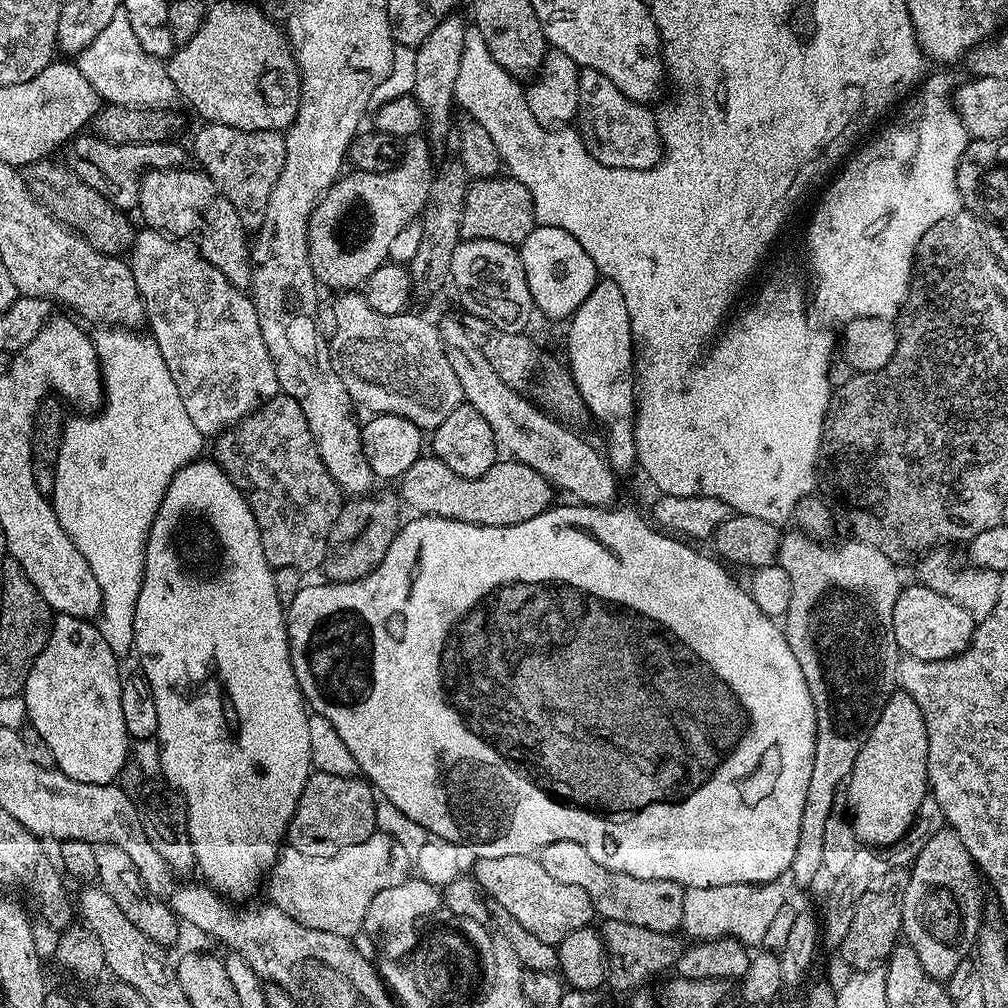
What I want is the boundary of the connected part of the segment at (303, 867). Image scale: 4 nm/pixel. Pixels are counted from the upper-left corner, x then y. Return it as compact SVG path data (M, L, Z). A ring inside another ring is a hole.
M379 830L366 842L346 846L346 850L338 850L330 858L311 860L306 854L284 846L266 876L267 899L282 914L302 926L310 926L310 930L356 938L360 928L362 932L365 927L366 910L370 910L375 895L390 890L390 886L402 886L402 882L410 879L413 868L413 857L390 834Z

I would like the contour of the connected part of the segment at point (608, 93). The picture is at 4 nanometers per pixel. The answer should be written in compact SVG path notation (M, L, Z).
M583 69L580 73L580 110L578 131L586 150L602 166L646 170L653 168L664 154L664 143L660 140L657 113L651 112L647 103L631 100L598 70Z

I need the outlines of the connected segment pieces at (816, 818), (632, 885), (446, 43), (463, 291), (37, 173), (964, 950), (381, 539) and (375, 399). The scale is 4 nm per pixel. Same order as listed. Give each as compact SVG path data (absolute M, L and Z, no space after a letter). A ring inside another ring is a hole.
M795 530L796 532L792 532L783 537L780 542L780 555L778 557L778 565L786 570L786 573L790 574L790 581L791 581L791 597L790 597L790 604L789 610L785 615L782 617L782 631L784 637L786 638L786 642L790 646L790 650L794 650L794 658L798 658L798 666L802 666L802 678L806 678L806 686L810 690L810 698L814 702L814 714L816 715L816 741L814 742L814 766L810 766L810 786L806 786L806 806L802 806L802 822L798 825L798 846L794 849L794 862L792 863L792 867L790 869L790 877L792 876L791 883L795 885L797 884L800 888L808 888L811 886L812 883L815 882L819 876L822 876L824 872L824 867L822 866L822 849L824 849L824 842L826 835L826 821L831 818L834 814L834 809L832 808L836 804L836 795L841 795L842 792L842 785L847 781L848 776L854 770L854 762L858 758L858 750L862 750L862 746L866 742L866 738L870 734L870 730L874 730L874 722L878 722L878 718L882 714L882 710L886 706L886 702L892 697L892 693L897 691L898 688L898 673L900 670L900 662L902 659L902 653L900 648L896 644L896 639L894 638L894 602L896 601L896 596L900 593L900 589L902 587L902 581L900 581L900 572L898 569L897 561L891 560L890 558L886 558L886 554L882 554L882 550L874 550L874 546L870 546L869 544L861 544L859 540L855 538L848 538L848 541L845 544L824 544L828 542L821 542L817 537L803 531L803 530Z
M550 842L550 846L540 849L538 858L542 867L549 872L558 882L566 882L570 886L578 886L590 894L590 902L594 906L596 916L601 921L613 920L614 922L630 922L630 926L646 926L646 930L675 933L682 922L682 908L684 893L683 884L669 880L647 880L634 878L634 874L622 874L618 870L610 870L602 866L602 862L594 862L586 846L578 846L578 842Z
M460 14L447 16L426 38L415 47L415 79L411 95L419 105L426 121L426 135L429 141L444 140L448 136L448 119L452 116L456 99L458 66L462 66L462 54L468 28Z
M465 240L454 250L451 283L464 303L464 312L493 324L500 332L524 332L534 315L520 253L513 245L493 240Z
M47 158L27 167L24 177L32 196L56 220L82 235L94 249L111 256L127 253L137 233L128 221L129 213L115 208L104 195L82 182L67 165L60 164Z
M947 826L943 827L926 846L923 846L922 854L918 854L918 858L910 866L908 885L904 891L904 901L902 902L902 922L900 923L902 936L907 944L912 947L914 954L918 954L918 962L922 962L922 970L926 970L926 974L930 974L941 982L948 981L951 975L954 974L954 970L957 969L958 964L963 960L969 959L970 953L973 951L976 943L977 935L982 927L982 921L980 921L980 886L976 882L976 876L978 880L978 869L973 864L970 854L966 850L966 846L962 846L962 838L958 838L955 830Z
M395 491L380 492L359 497L355 502L348 502L341 507L338 518L328 535L328 545L322 565L322 572L333 584L354 582L370 574L386 558L390 542L394 542L396 533L402 527L400 508L402 501Z
M344 290L339 293L337 300L333 301L335 310L335 332L329 337L329 352L331 354L331 368L338 374L338 378L342 378L342 386L346 386L346 390L351 394L353 401L361 409L369 408L369 413L379 414L388 413L390 415L398 415L404 419L409 419L421 430L434 430L438 426L442 426L442 422L446 422L446 417L452 413L464 400L464 391L458 382L458 374L454 374L454 366L450 366L450 358L444 356L444 343L440 337L439 327L435 323L431 324L428 320L423 320L420 316L412 316L411 311L402 314L378 314L374 310L374 306L370 306L370 302L366 302L366 298L359 291Z

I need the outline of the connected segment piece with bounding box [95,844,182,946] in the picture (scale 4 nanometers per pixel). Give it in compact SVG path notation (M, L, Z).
M111 844L95 845L95 850L98 858L96 880L99 887L114 898L115 905L122 909L122 914L126 914L126 918L130 918L130 922L134 922L134 926L138 926L138 930L146 934L146 938L161 946L174 943L180 936L181 921L157 893L144 885L138 870L134 870L134 862L130 862L125 852L113 848Z

